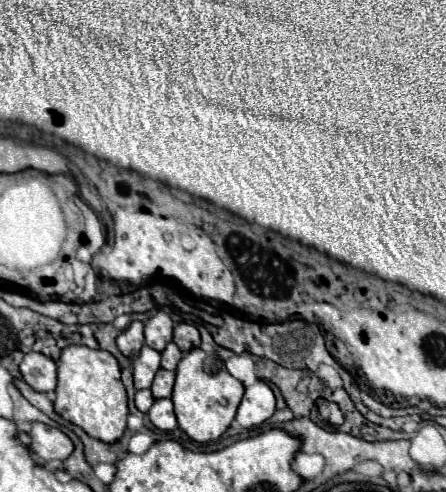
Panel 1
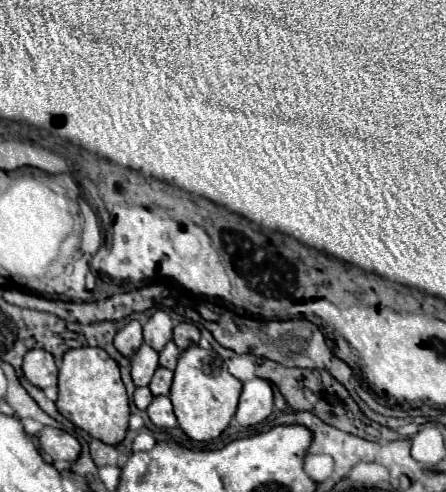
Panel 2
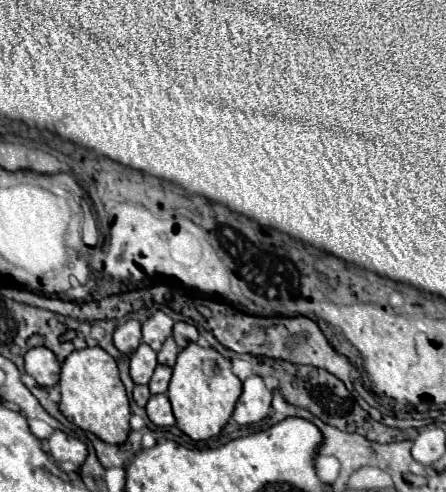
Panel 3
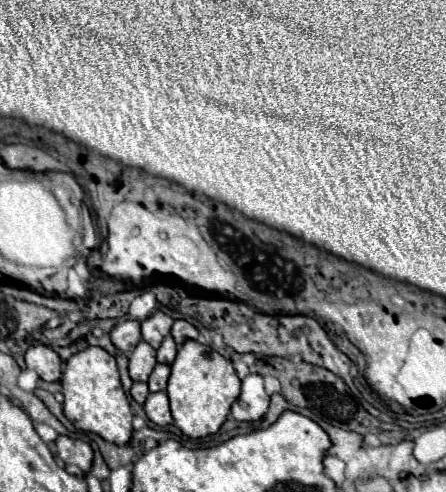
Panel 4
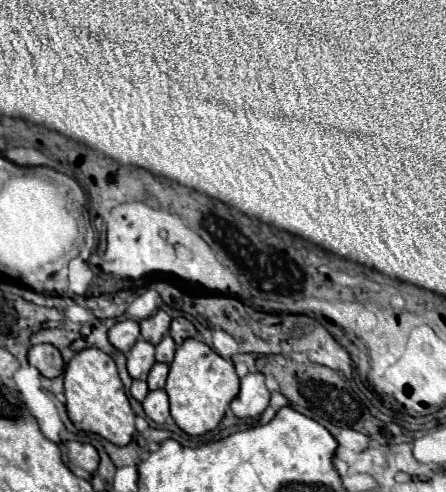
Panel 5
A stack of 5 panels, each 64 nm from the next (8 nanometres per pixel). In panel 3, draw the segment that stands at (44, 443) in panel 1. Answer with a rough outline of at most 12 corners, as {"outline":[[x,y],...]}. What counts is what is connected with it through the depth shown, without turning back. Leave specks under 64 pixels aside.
{"outline":[[60,430],[48,438],[48,452],[56,462],[80,466],[86,444]]}

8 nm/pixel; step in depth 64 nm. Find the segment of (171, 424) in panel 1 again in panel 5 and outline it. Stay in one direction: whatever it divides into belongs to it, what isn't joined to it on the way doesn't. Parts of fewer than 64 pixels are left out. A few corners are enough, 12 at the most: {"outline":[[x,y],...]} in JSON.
{"outline":[[148,392],[142,402],[144,412],[156,424],[170,420],[168,394]]}

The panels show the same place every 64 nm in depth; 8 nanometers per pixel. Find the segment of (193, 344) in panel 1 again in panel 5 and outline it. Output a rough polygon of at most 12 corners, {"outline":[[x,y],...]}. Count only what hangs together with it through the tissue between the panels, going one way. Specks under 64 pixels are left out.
{"outline":[[174,318],[170,336],[180,346],[196,338],[196,328],[186,318]]}

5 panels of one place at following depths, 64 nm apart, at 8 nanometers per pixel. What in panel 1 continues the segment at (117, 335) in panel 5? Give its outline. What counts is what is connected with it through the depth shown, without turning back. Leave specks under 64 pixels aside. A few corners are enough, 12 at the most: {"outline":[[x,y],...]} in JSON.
{"outline":[[132,322],[118,338],[118,350],[136,358],[144,346],[144,324]]}

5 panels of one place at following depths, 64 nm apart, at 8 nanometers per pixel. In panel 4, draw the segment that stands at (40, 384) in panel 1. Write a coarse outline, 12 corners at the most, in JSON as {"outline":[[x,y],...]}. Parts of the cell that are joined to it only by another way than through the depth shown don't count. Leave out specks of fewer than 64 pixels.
{"outline":[[32,346],[26,366],[46,382],[58,382],[62,360],[48,346]]}

